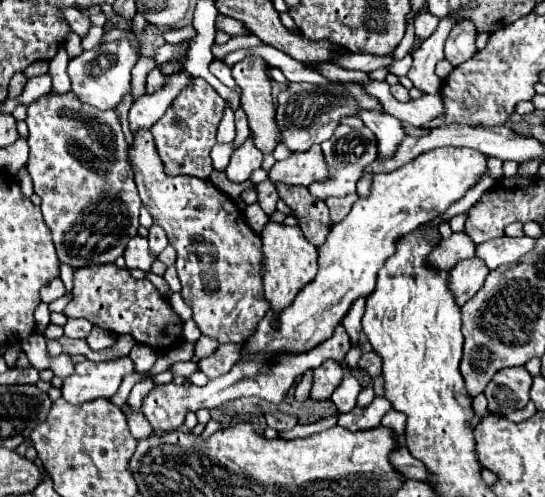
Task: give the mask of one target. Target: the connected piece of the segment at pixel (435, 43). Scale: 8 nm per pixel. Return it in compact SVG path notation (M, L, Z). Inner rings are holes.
M442 18L438 24L438 30L412 54L414 62L408 72L408 78L412 80L414 88L418 88L422 94L438 94L442 80L434 74L434 66L438 60L444 58L444 40L448 32L452 30L452 20Z

